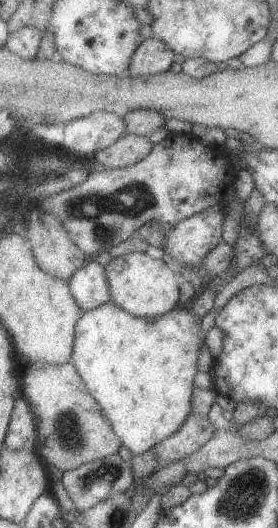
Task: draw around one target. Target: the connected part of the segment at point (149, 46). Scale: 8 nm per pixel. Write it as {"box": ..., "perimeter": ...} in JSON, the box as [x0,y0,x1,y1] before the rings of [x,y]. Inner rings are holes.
{"box":[130,36,174,76],"perimeter":[[[155,36],[146,39],[134,54],[130,64],[131,76],[163,73],[174,64],[174,50]]]}

